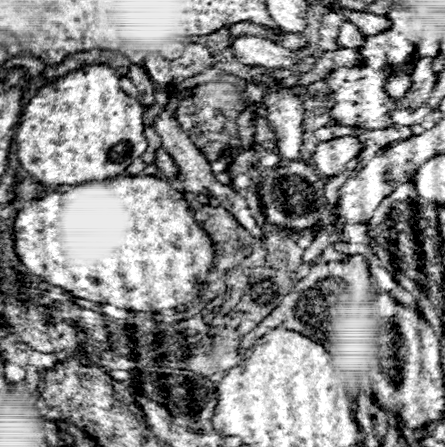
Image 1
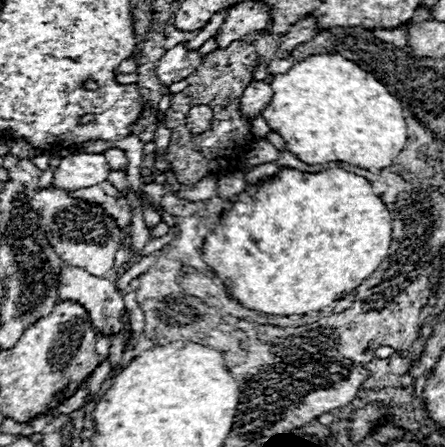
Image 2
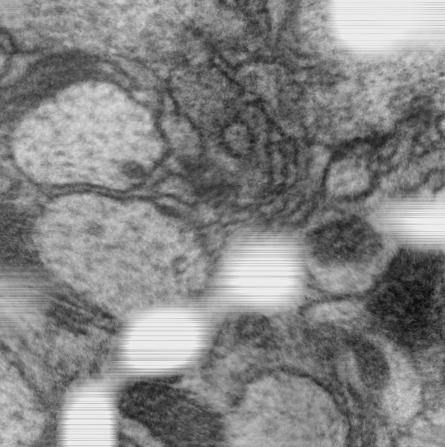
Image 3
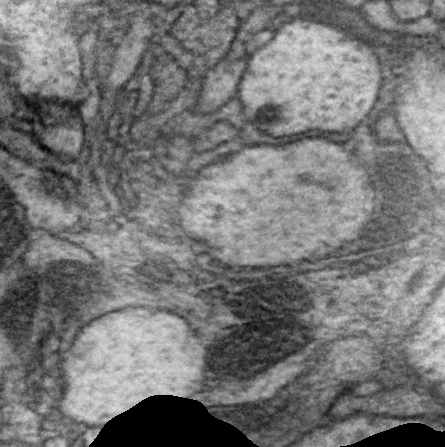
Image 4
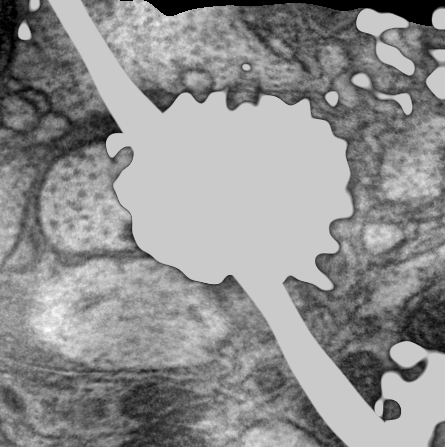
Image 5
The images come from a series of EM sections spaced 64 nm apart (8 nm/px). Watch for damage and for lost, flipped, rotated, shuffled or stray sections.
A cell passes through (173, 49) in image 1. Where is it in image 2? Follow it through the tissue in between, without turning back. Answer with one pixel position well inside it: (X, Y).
(243, 20)

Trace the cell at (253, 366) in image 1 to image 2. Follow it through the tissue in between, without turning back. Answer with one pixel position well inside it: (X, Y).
(173, 406)

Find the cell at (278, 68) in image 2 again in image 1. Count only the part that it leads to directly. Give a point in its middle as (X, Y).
(128, 87)

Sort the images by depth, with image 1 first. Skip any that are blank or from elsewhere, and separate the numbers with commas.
1, 5, 4, 3, 2

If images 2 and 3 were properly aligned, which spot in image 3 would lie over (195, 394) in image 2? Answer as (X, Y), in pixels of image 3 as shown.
(276, 429)

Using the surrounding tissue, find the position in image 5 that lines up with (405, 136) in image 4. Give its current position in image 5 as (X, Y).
(4, 262)

